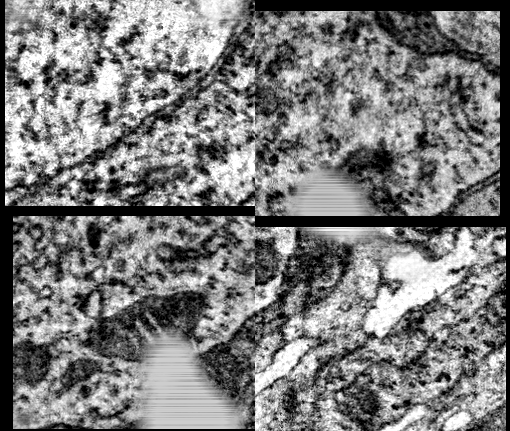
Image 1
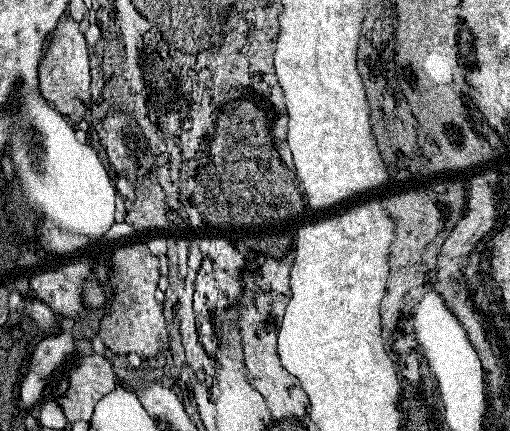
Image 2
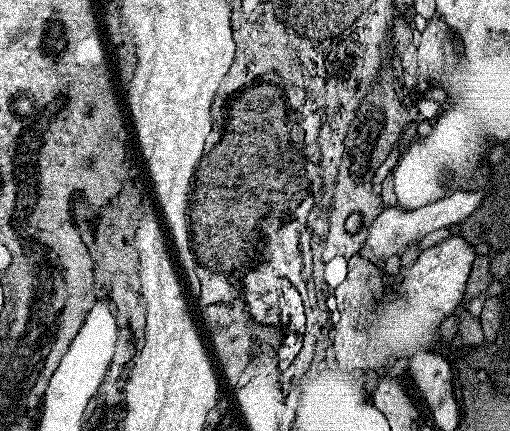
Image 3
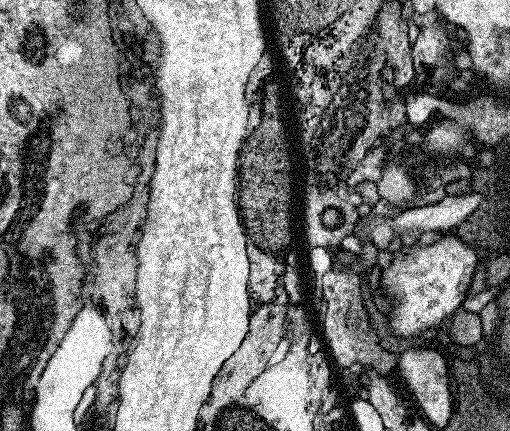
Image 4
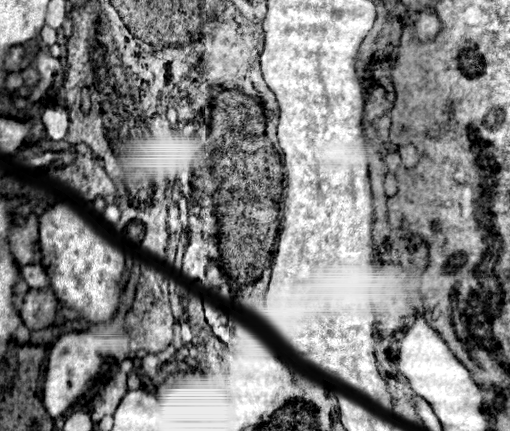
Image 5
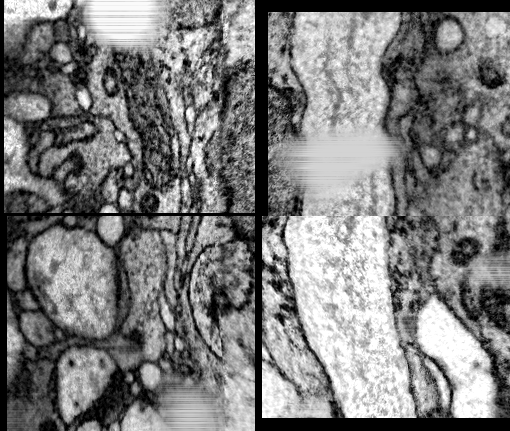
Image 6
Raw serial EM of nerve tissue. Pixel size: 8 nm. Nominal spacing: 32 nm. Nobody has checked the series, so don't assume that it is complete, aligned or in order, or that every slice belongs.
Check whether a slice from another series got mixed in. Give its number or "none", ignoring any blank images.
1

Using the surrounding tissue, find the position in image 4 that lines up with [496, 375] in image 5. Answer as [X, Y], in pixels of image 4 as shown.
[17, 367]

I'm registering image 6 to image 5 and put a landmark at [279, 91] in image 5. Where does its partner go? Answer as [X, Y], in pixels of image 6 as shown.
[306, 82]

